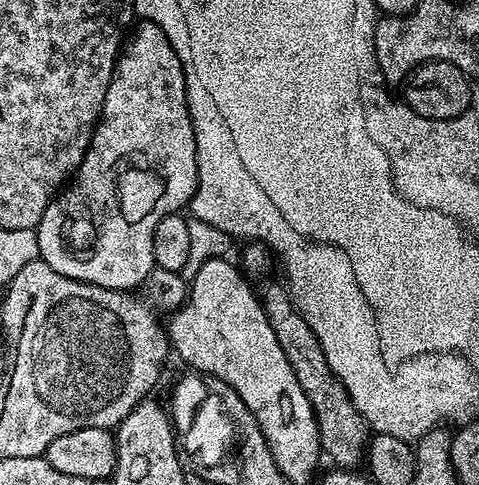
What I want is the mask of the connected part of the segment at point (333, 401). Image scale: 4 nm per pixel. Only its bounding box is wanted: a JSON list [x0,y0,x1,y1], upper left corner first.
[259,282,371,468]

